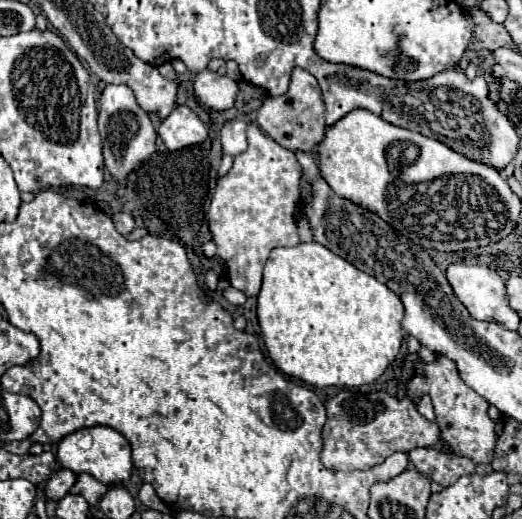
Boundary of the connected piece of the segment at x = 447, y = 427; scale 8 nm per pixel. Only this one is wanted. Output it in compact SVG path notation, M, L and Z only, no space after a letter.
M439 356L435 364L425 364L425 362L419 360L415 366L425 376L411 378L411 382L407 384L407 396L413 402L417 402L419 394L423 394L423 392L427 392L431 396L433 408L435 408L435 416L437 416L437 424L441 428L441 438L449 444L449 448L455 454L467 456L475 464L491 462L493 448L495 448L495 424L487 416L487 408L489 408L487 400L481 398L475 390L471 390L469 386L463 384L455 364L449 358L445 358L445 356Z

